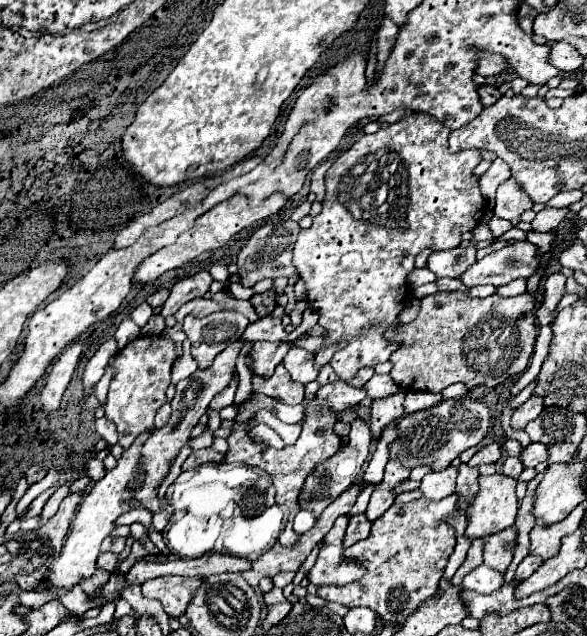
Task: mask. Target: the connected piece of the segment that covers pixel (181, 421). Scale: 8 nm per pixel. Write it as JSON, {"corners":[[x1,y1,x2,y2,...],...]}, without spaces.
{"corners":[[236,341,232,343,230,347,224,349,224,353,220,353,212,367,208,367,208,371,196,371,194,375,190,375,188,379,182,379,176,383,176,395,172,399,172,415,168,419,168,423,154,431,142,445,142,459,140,459,140,467,146,471,146,477,144,477,144,483,142,487,134,491,134,499,144,507,148,509,150,513,160,513,162,511,162,503,158,499,158,487,162,485,164,477,170,473,170,465,172,461,178,457,180,449,186,445,186,441,190,439,190,433,192,429,196,427,196,423,200,421,200,417,206,413,208,409,208,403,212,401,212,397,216,393,220,393,222,389,228,387,230,379,232,379,232,373,234,373,234,367,236,367,236,357,242,349,242,343]]}

